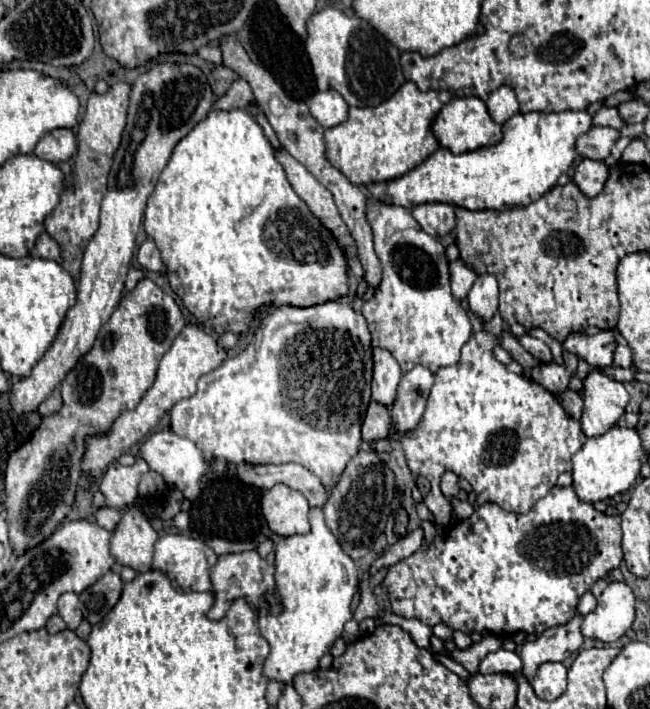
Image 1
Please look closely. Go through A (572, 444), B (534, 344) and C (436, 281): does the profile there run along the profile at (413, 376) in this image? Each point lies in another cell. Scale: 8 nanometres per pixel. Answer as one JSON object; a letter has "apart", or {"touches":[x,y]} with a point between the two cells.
{"A":{"touches":[424,409]},"B":"apart","C":{"touches":[423,367]}}

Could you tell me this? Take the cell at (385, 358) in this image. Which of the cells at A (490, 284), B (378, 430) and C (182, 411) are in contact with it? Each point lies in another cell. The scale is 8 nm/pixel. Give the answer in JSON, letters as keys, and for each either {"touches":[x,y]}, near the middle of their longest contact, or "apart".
{"A":"apart","B":{"touches":[380,403]},"C":{"touches":[372,373]}}

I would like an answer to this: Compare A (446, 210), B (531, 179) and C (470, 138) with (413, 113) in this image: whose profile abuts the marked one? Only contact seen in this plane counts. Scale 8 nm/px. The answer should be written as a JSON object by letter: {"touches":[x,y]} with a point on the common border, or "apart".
{"A":"apart","B":{"touches":[405,172]},"C":{"touches":[435,118]}}

